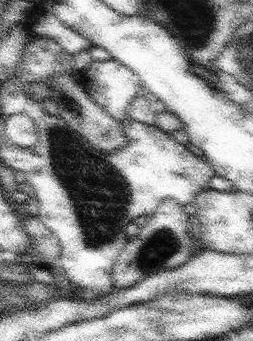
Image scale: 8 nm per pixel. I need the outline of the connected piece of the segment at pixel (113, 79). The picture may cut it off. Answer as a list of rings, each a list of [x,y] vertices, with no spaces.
[[[111,58],[103,62],[93,59],[79,74],[79,83],[105,111],[121,122],[131,118],[131,101],[144,89],[135,71]]]

